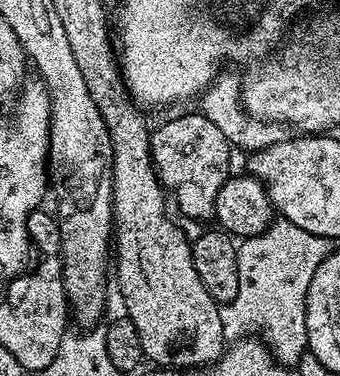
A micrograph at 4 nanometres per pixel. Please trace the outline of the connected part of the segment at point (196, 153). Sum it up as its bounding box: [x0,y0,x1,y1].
[151,111,232,222]

